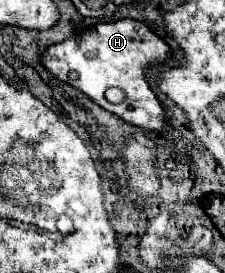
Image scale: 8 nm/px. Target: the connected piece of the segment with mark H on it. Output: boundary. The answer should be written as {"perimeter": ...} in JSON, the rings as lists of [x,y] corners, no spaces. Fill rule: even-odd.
{"perimeter":[[[122,18],[116,22],[98,24],[92,30],[82,32],[80,36],[72,34],[70,38],[48,46],[40,56],[40,62],[54,78],[70,82],[74,88],[82,90],[88,98],[92,98],[98,106],[106,108],[108,112],[120,116],[122,120],[134,126],[156,132],[156,130],[166,130],[170,126],[164,118],[164,108],[162,104],[158,104],[158,98],[150,90],[144,74],[146,66],[166,60],[168,54],[170,54],[168,44],[160,36],[156,36],[146,24],[132,18]],[[70,72],[78,72],[80,80],[70,80],[68,78]],[[112,86],[120,88],[126,94],[120,104],[110,104],[104,98],[104,92]]]}

